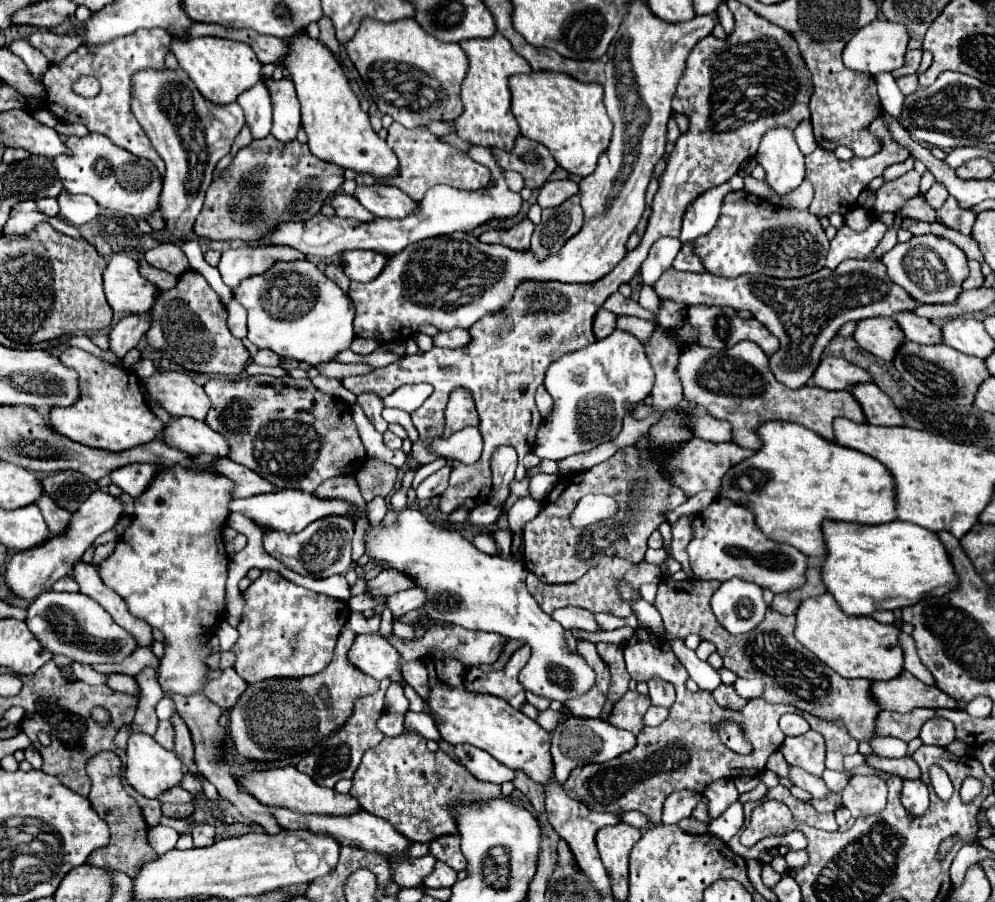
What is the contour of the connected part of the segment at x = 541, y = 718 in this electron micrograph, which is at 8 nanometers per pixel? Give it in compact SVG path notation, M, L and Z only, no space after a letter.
M566 707L559 711L553 711L552 709L548 708L546 711L540 712L536 722L546 729L547 731L551 732L559 725L560 721L564 718L570 717L572 714Z

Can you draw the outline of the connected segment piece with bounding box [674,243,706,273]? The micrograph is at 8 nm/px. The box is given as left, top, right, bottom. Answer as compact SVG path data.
M690 243L682 245L680 253L674 259L674 269L678 269L678 271L698 271L698 273L706 271L706 269L702 269L702 261L692 253Z

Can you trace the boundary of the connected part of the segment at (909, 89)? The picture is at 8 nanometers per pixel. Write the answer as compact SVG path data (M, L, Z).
M918 75L900 77L900 79L896 79L896 83L898 83L898 87L900 87L900 91L904 95L910 95L910 93L914 93L918 89Z

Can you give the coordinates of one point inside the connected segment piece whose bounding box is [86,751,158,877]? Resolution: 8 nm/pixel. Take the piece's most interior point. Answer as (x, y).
(128, 850)

